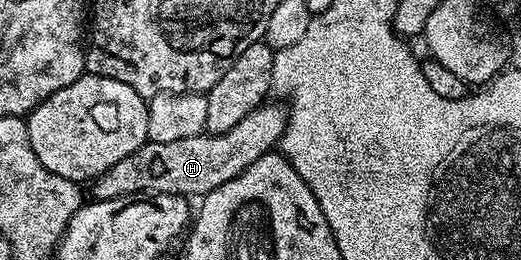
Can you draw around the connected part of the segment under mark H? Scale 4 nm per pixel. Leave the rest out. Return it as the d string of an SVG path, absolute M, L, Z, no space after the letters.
M264 102L249 117L237 121L233 129L220 135L206 133L197 137L185 137L182 141L142 143L129 157L121 157L113 169L95 176L90 184L92 200L117 199L124 195L181 195L202 197L213 189L233 181L257 157L276 150L287 128L288 108L278 102Z

